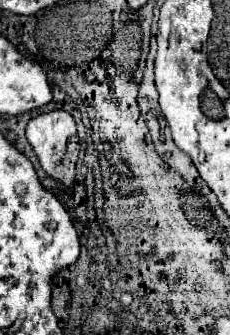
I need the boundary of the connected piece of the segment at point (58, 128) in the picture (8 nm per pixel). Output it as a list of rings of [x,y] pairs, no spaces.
[[[59,109],[59,111],[49,111],[49,113],[33,117],[27,125],[27,141],[37,153],[37,159],[41,167],[47,171],[47,175],[63,181],[65,185],[69,185],[75,179],[75,161],[77,161],[79,147],[73,147],[73,145],[77,145],[79,139],[77,139],[75,121],[67,111]]]

